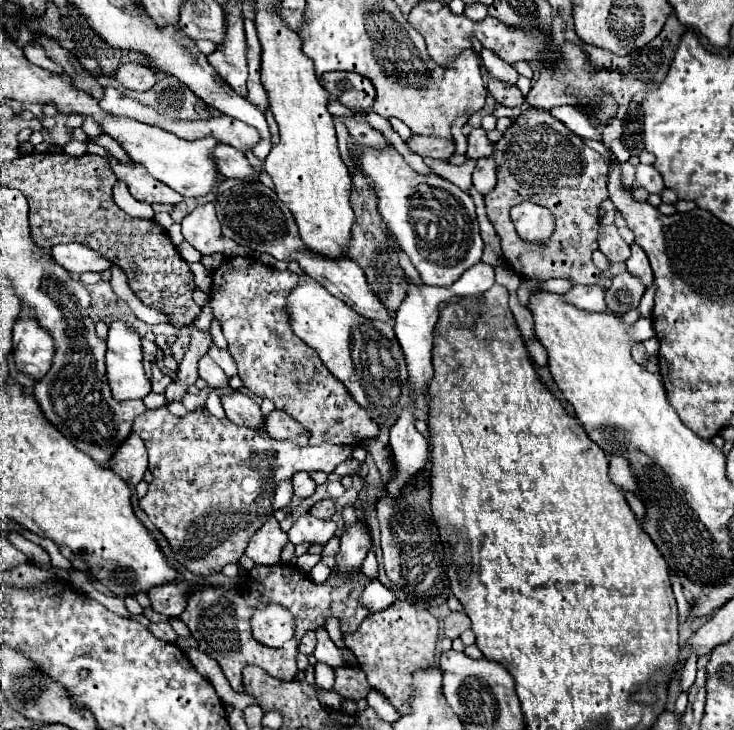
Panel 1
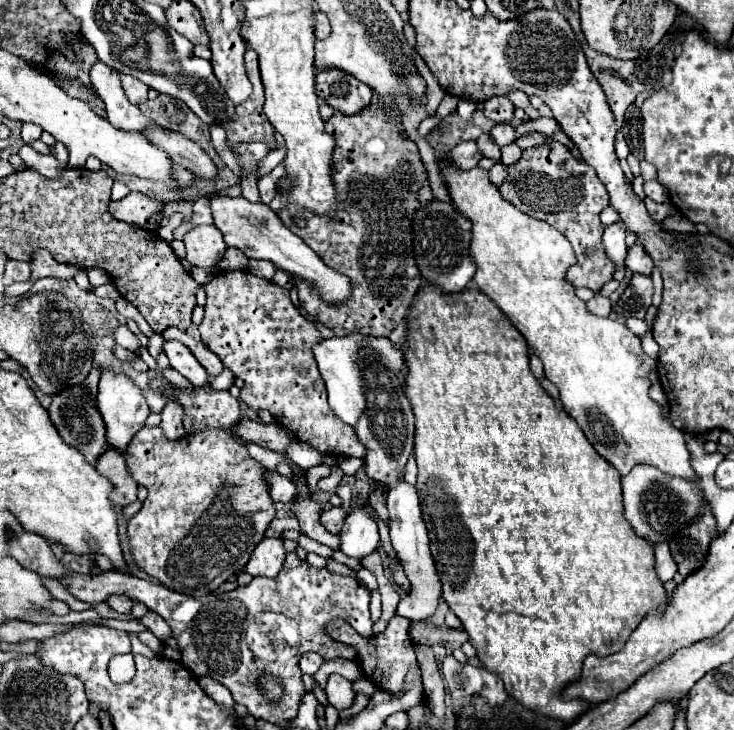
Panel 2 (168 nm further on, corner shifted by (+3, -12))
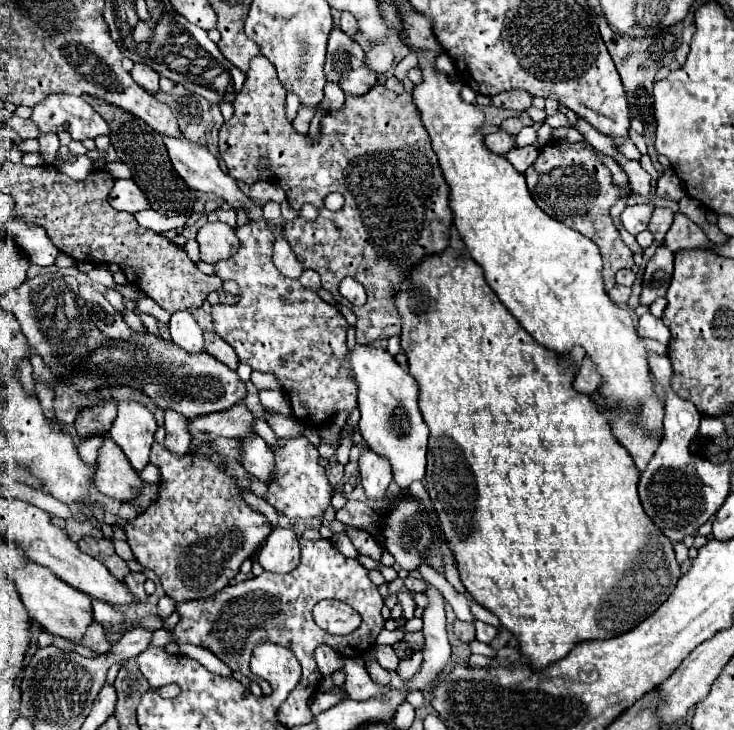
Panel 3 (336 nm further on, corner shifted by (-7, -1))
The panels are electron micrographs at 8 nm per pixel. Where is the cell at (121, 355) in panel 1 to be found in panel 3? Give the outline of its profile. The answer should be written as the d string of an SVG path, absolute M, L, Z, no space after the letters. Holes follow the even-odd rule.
M120 401L118 417L110 427L110 437L122 447L130 465L142 471L148 465L150 445L156 433L152 411L138 401Z

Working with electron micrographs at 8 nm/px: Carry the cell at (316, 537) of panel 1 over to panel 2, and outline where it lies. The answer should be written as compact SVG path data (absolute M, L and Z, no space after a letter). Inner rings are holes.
M292 466L292 478L290 478L294 484L296 484L296 498L292 500L292 512L294 516L298 518L300 528L302 532L312 538L312 540L318 540L320 544L326 544L330 546L332 550L340 550L340 536L336 534L330 534L322 524L320 524L320 514L322 514L322 506L320 502L316 502L312 498L312 492L306 484L304 478L300 478L300 470L296 466Z

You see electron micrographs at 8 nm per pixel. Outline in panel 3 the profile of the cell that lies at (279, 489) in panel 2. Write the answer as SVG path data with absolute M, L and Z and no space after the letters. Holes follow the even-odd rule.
M248 437L242 439L242 463L248 473L252 473L262 483L270 485L276 479L276 461L274 451L268 447L268 443L262 437Z

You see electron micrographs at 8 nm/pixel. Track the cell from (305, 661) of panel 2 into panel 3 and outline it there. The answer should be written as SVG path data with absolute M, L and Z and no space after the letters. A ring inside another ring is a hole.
M320 645L316 649L314 659L316 659L318 669L320 669L320 673L324 677L330 675L330 673L334 673L334 671L338 671L338 669L342 669L342 657L340 657L340 653L327 645Z

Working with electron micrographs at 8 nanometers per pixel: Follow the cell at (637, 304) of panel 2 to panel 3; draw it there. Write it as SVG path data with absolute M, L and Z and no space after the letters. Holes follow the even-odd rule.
M664 245L658 247L644 271L642 293L640 293L642 305L652 305L656 297L666 295L672 279L672 269L674 269L674 253L668 251Z

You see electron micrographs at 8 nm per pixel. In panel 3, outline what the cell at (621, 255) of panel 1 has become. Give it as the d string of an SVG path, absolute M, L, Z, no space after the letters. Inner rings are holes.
M652 201L626 207L622 211L622 225L624 225L624 229L628 233L632 233L632 235L638 235L640 231L644 231L648 227L652 211L654 211L654 203Z

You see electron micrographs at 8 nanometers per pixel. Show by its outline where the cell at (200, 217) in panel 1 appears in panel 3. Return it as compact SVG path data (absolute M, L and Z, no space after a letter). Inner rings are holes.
M222 221L206 223L204 227L200 227L196 241L200 245L200 259L212 265L216 265L222 259L232 257L236 249L240 247L236 231L228 223L222 223Z

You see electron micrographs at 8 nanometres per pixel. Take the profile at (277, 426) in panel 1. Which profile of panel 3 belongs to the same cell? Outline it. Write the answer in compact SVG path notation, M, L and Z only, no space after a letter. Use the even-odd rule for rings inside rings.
M244 403L234 405L222 413L202 415L190 421L190 435L198 441L212 441L214 437L234 437L244 439L254 433L254 415Z

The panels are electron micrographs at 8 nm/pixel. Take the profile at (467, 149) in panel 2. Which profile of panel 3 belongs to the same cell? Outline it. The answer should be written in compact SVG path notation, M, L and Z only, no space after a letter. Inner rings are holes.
M496 131L496 133L490 133L484 137L484 143L486 147L492 151L492 153L498 153L498 155L504 155L512 149L514 145L514 137L508 135L506 131Z

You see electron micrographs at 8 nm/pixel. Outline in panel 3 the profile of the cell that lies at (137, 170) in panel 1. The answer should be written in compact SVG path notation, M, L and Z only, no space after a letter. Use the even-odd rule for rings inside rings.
M116 179L116 185L112 187L108 201L114 209L128 211L128 213L138 213L138 211L150 209L148 197L144 197L140 187L132 179Z

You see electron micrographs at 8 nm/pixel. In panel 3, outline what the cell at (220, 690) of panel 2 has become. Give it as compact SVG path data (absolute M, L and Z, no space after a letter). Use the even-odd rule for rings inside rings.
M182 645L180 647L180 653L184 653L184 655L188 655L188 657L194 657L198 663L202 663L208 671L212 671L212 673L218 673L220 677L230 677L232 675L232 671L220 661L220 659L216 659L210 651L206 651L204 647L192 647L192 645Z

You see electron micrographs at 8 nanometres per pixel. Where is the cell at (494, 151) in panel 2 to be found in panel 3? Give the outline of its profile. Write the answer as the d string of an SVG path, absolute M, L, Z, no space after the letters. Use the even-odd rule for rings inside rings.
M522 111L518 117L504 119L504 121L502 121L502 125L500 125L500 129L502 129L502 131L506 131L506 133L516 135L524 125L532 125L532 119L528 117L528 113L526 113L526 111Z

